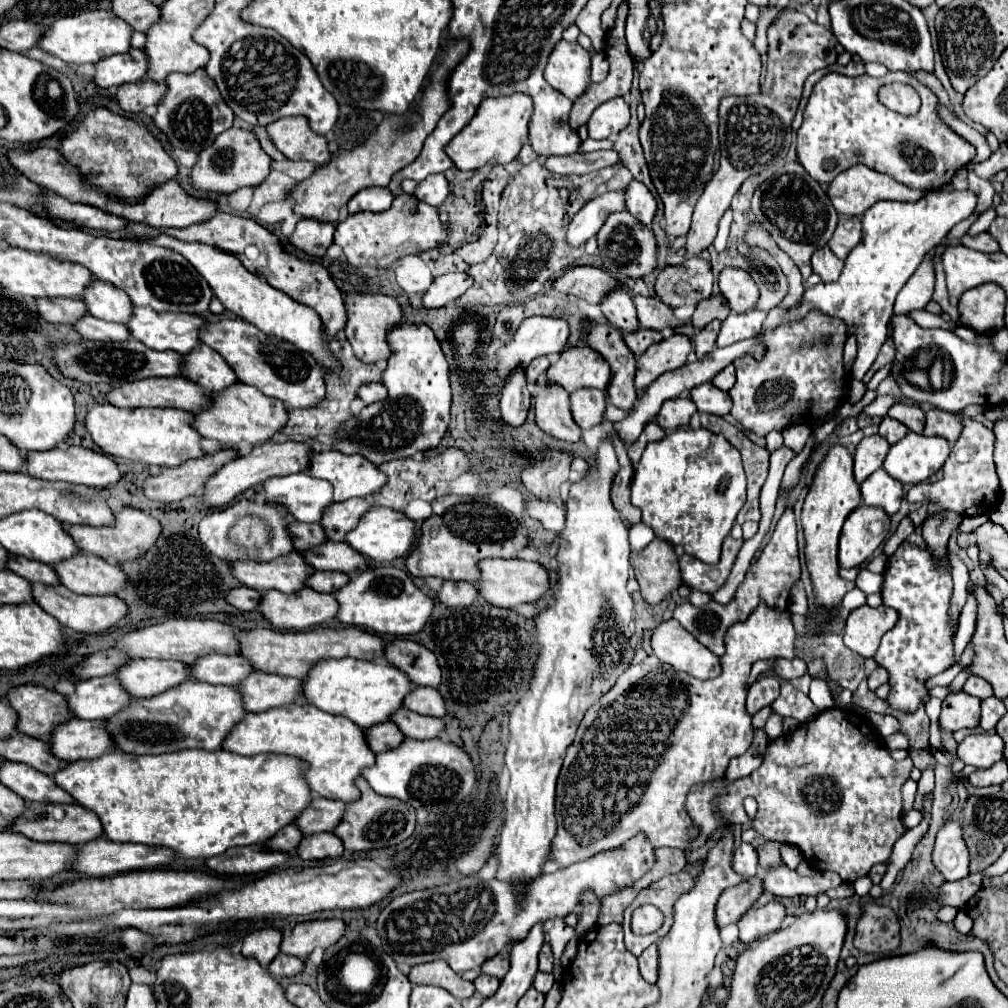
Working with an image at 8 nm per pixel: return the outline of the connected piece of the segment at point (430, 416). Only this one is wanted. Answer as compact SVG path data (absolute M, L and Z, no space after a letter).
M401 322L397 326L389 328L389 364L383 372L383 384L389 390L389 398L381 404L369 404L361 410L359 416L351 418L341 426L337 432L339 444L335 446L337 450L343 450L345 454L361 454L369 458L375 466L389 462L389 460L399 460L413 456L415 452L423 452L429 448L435 448L439 440L443 438L447 426L449 426L449 406L451 406L451 384L449 384L449 364L441 352L441 346L433 334L433 330L427 324L409 324Z

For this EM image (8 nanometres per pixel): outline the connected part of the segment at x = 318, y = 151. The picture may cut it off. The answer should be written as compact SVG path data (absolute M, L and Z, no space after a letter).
M305 116L281 118L269 124L267 132L277 150L281 150L289 160L309 160L317 166L331 160L327 138L313 134Z

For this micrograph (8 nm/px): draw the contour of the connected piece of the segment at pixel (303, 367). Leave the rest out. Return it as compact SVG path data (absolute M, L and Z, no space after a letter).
M245 320L211 322L207 328L201 330L201 342L217 350L233 366L233 370L237 370L237 378L241 378L243 384L255 386L263 394L285 402L289 410L313 408L325 398L323 370L321 366L317 366L311 354L295 348L281 338L263 334Z

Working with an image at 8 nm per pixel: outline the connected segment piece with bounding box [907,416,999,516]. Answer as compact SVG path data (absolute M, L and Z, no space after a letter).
M963 416L963 434L959 442L955 442L951 456L943 466L943 478L929 484L915 484L907 492L907 500L929 500L937 504L941 510L951 510L961 516L977 516L985 512L993 512L999 504L999 476L995 472L993 450L995 450L995 434L987 426L977 420Z

